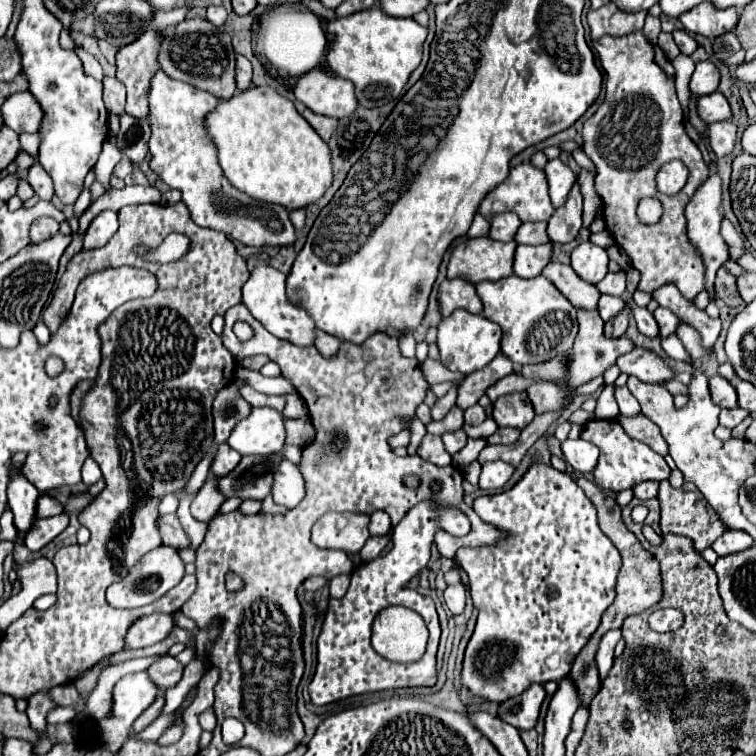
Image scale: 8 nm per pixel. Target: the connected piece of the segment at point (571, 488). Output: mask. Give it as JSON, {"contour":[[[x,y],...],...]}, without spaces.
{"contour":[[[531,463],[531,467],[527,469],[527,473],[509,489],[503,491],[499,495],[491,495],[491,497],[477,497],[473,503],[475,513],[489,525],[497,527],[499,531],[505,533],[505,537],[495,543],[495,545],[481,545],[481,547],[461,547],[455,553],[455,563],[459,563],[459,567],[467,573],[469,577],[469,595],[473,599],[475,609],[479,611],[477,615],[477,627],[475,633],[469,641],[467,653],[465,653],[465,661],[463,661],[463,673],[461,673],[461,681],[467,689],[471,689],[475,695],[481,697],[493,697],[493,699],[509,699],[515,695],[521,695],[531,683],[547,683],[547,681],[559,681],[563,679],[573,665],[573,659],[577,657],[577,653],[581,651],[581,647],[589,641],[589,637],[595,633],[595,629],[599,627],[601,615],[603,611],[613,603],[615,599],[615,579],[619,573],[619,563],[621,563],[621,555],[617,551],[617,547],[611,543],[611,539],[607,539],[607,535],[601,531],[601,527],[597,525],[597,511],[593,507],[593,503],[585,497],[583,489],[577,487],[577,483],[573,481],[573,477],[567,471],[557,471],[551,465],[545,463]]]}

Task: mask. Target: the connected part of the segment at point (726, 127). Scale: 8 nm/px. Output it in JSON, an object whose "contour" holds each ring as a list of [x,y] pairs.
{"contour":[[[719,121],[709,125],[709,137],[711,147],[717,153],[717,157],[731,155],[737,141],[737,125],[733,121]]]}

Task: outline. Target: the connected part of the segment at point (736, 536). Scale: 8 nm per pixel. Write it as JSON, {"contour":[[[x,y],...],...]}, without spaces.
{"contour":[[[725,531],[713,543],[713,551],[719,557],[731,555],[731,553],[739,553],[739,551],[745,551],[745,549],[751,549],[751,547],[753,547],[753,539],[745,531]]]}

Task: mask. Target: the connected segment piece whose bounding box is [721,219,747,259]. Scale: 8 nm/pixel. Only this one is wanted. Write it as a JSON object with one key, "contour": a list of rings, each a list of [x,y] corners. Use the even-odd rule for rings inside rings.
{"contour":[[[725,219],[723,225],[721,225],[721,235],[723,235],[725,243],[731,247],[731,255],[733,255],[735,259],[739,259],[739,257],[743,255],[743,251],[747,251],[743,239],[737,235],[737,231],[733,229],[733,225],[731,225],[727,219]],[[727,227],[729,227],[729,229],[727,229]]]}

